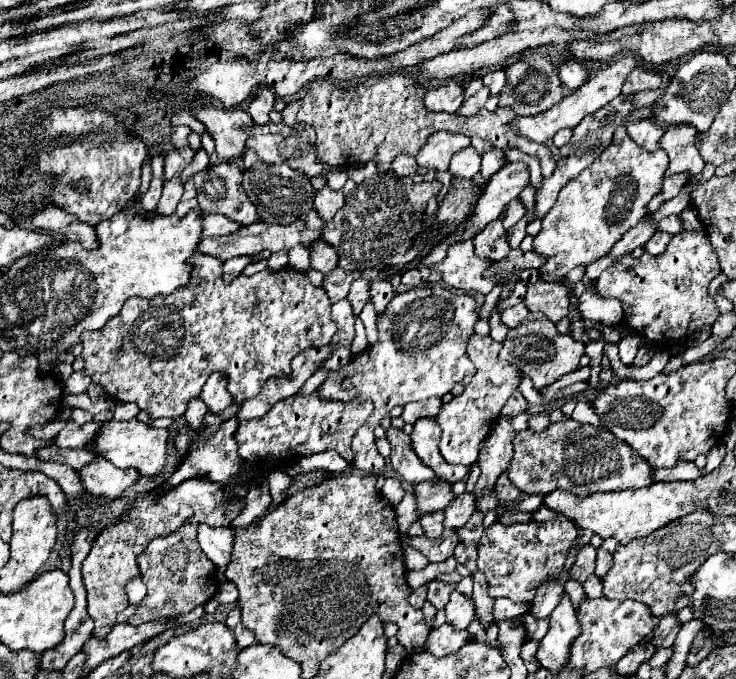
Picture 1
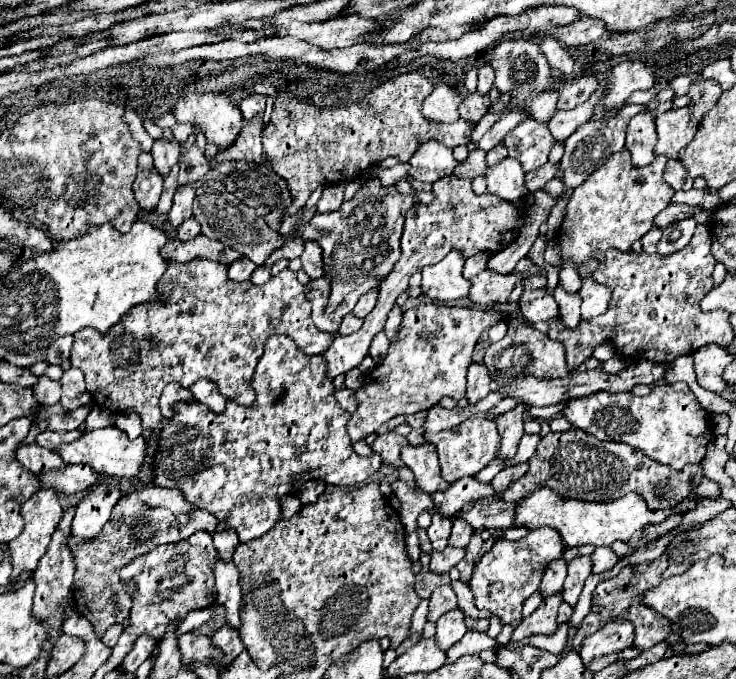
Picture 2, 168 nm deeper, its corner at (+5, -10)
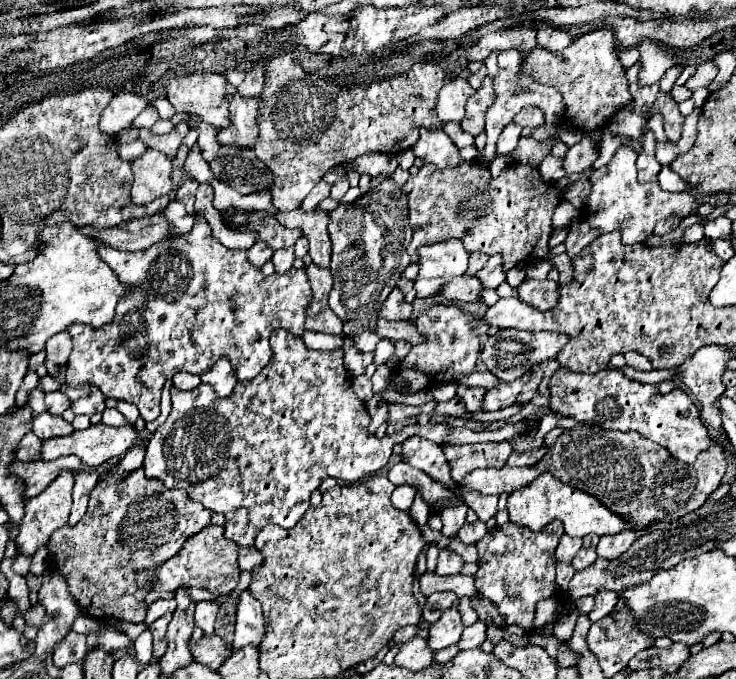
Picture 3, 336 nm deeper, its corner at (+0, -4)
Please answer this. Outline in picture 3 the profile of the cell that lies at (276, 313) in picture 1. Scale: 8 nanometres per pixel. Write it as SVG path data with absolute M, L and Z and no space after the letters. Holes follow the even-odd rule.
M197 216L193 230L177 242L159 242L149 250L123 252L101 246L101 258L119 276L139 276L137 290L129 298L121 298L111 324L93 328L89 324L69 326L73 336L73 352L67 362L67 384L77 386L89 382L107 398L125 400L139 408L141 418L151 422L159 416L159 392L165 380L177 372L205 374L219 358L227 358L239 382L255 378L271 358L269 338L273 330L287 328L301 336L305 332L305 316L311 300L311 286L305 270L289 270L285 274L263 276L247 260L247 250L229 250L213 234L205 218Z

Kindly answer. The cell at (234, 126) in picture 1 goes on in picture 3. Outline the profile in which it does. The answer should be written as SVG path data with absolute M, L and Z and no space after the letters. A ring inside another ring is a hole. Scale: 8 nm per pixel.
M223 74L181 76L169 84L167 100L177 112L195 112L203 122L215 128L225 128L231 122L227 78Z

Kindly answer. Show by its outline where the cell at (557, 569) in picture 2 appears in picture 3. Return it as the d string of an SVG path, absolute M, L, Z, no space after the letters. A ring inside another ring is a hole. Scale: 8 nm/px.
M567 534L561 536L561 542L555 550L555 558L557 562L565 562L565 564L571 564L573 556L579 552L581 548L581 538L569 538Z

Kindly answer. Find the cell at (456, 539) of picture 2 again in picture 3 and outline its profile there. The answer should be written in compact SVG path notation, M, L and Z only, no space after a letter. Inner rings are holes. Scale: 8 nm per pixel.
M477 520L477 522L473 522L473 524L465 522L465 526L457 532L457 538L459 538L463 544L477 544L485 534L487 534L487 526L485 526L481 520Z

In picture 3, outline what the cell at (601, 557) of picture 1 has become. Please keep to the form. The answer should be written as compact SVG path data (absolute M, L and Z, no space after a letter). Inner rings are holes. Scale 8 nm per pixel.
M625 530L625 532L613 534L613 536L603 536L597 544L597 554L605 560L615 560L631 546L631 542L635 538L637 538L635 530Z

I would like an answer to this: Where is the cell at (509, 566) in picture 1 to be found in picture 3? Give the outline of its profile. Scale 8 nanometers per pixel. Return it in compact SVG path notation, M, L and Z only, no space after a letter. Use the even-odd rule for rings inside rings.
M553 520L539 532L525 530L521 526L513 526L511 522L499 526L491 534L485 534L483 540L477 542L479 550L479 572L475 574L475 588L481 596L489 598L509 624L523 626L531 630L535 604L541 598L557 596L555 584L555 548L559 538L563 536L563 526L559 520Z

